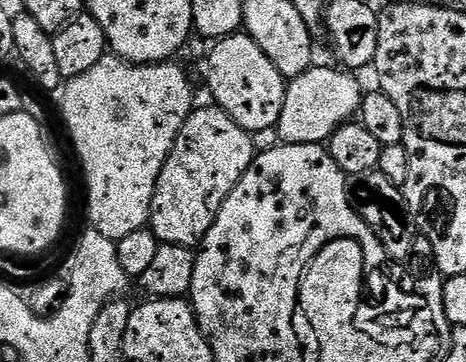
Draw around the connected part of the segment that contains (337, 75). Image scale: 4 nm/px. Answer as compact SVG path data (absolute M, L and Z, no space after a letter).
M313 66L301 76L287 81L278 125L283 143L324 144L359 113L362 87L351 71L336 68Z

